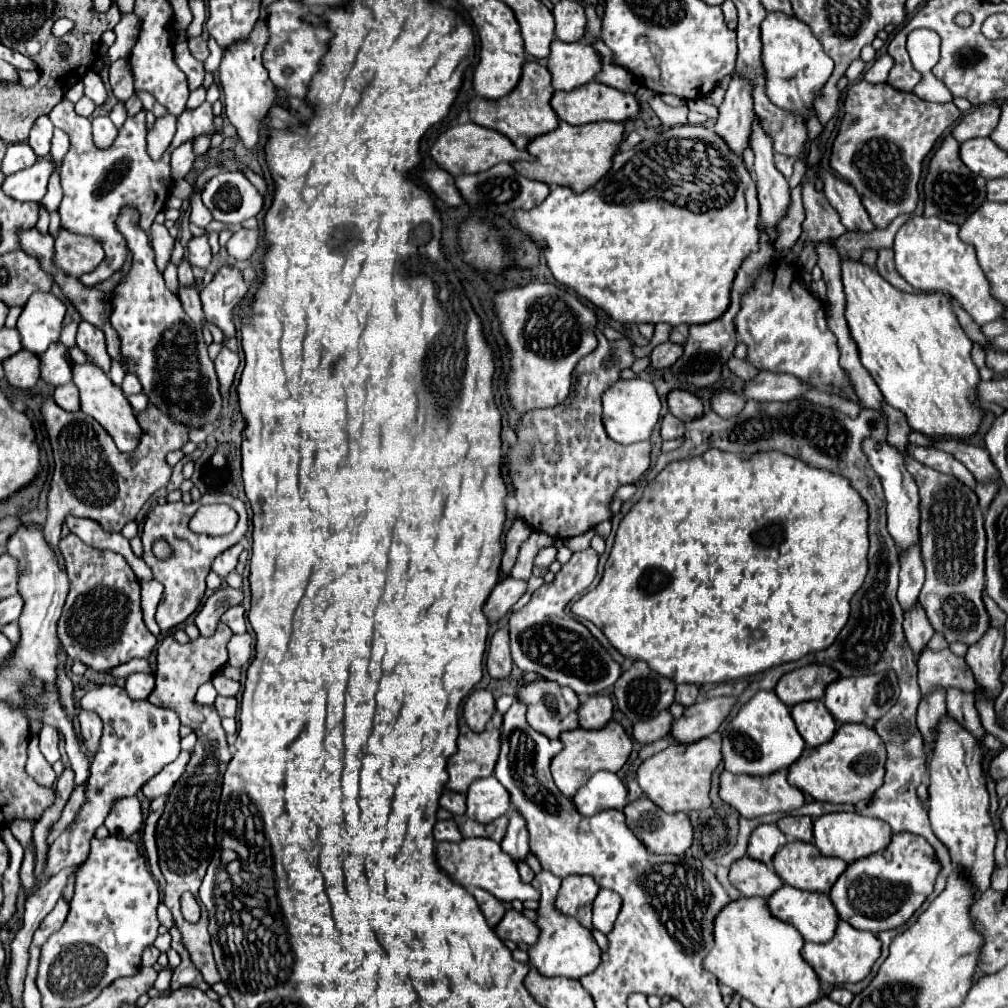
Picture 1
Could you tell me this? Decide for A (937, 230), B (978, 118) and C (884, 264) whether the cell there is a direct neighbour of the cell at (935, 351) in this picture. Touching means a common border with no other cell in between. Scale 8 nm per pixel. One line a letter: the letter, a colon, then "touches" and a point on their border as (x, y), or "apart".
A: touches (938, 290)
B: apart
C: touches (890, 282)

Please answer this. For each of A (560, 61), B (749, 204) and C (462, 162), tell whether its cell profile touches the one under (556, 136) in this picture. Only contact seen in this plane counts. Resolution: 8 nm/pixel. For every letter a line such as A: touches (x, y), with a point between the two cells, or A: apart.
A: apart
B: touches (591, 186)
C: touches (526, 160)

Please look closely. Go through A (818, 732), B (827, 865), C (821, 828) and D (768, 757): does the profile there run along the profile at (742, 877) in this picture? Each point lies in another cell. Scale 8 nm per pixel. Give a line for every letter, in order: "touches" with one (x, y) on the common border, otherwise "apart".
A: apart
B: touches (777, 874)
C: apart
D: apart

